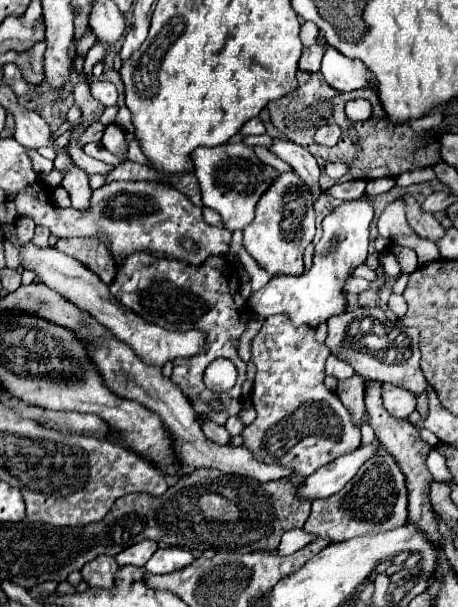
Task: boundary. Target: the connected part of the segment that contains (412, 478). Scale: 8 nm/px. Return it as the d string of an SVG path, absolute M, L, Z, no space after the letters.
M367 380L365 382L365 408L367 408L367 416L369 416L369 426L375 430L375 436L379 438L381 446L395 456L395 460L399 462L405 478L407 478L407 490L409 490L409 522L413 522L415 526L419 526L437 546L441 544L441 534L437 530L437 522L433 516L433 508L429 502L429 482L431 482L431 474L425 466L425 454L431 450L429 444L419 440L419 432L417 428L409 422L409 420L399 420L399 418L391 418L391 414L387 414L387 410L383 410L383 400L381 400L381 384Z

